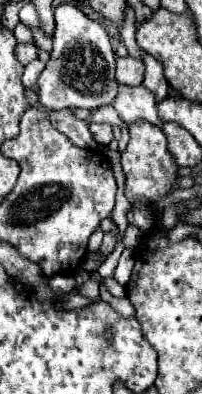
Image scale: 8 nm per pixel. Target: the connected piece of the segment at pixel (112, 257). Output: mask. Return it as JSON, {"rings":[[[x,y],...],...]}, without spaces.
{"rings":[[[117,241],[116,246],[112,253],[106,258],[106,260],[100,265],[97,272],[102,278],[112,277],[113,272],[118,264],[119,258],[124,250],[124,244],[122,241]]]}

